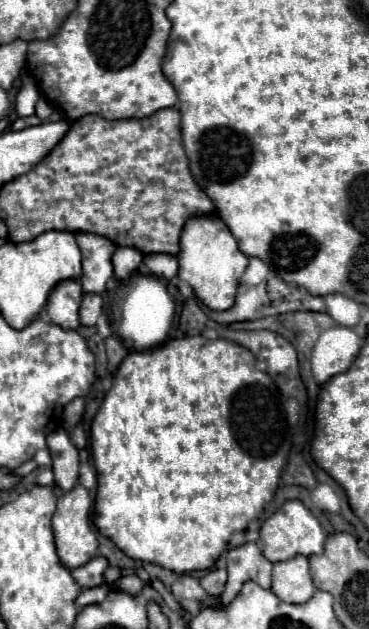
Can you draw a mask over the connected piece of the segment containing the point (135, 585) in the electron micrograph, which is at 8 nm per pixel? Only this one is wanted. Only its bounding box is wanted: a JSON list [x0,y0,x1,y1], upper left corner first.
[116,575,144,595]

